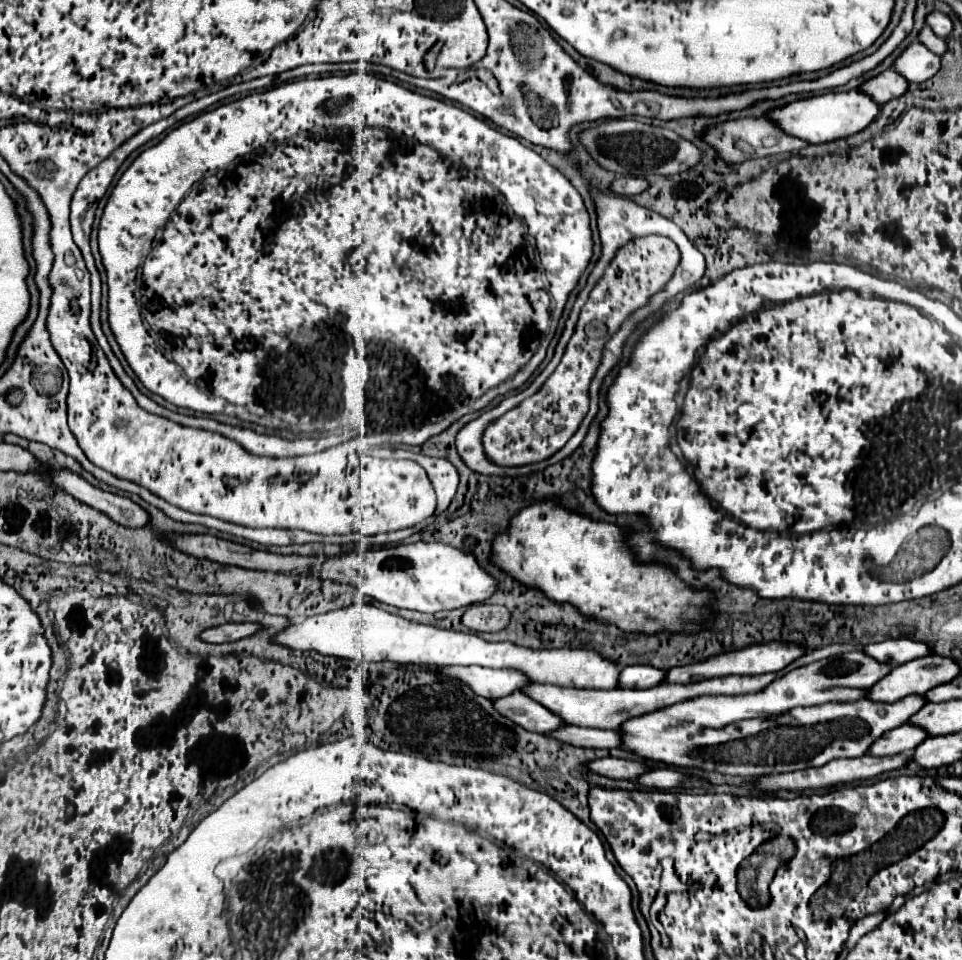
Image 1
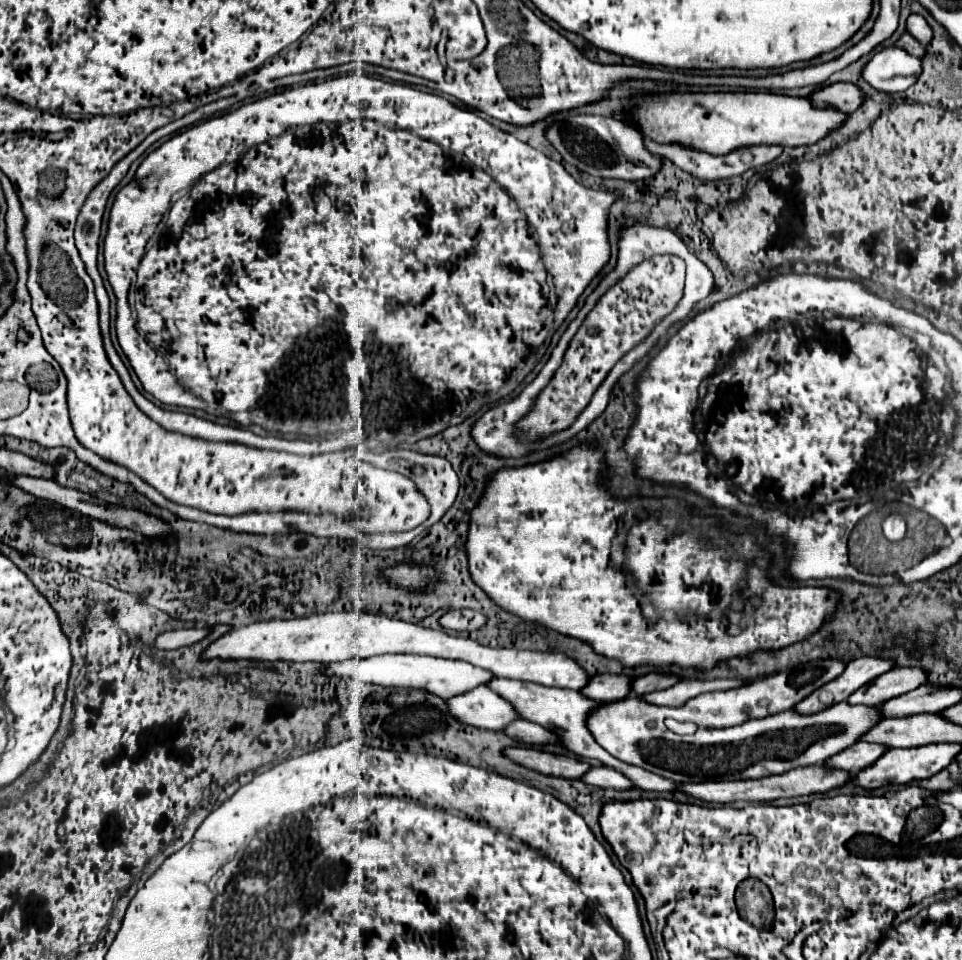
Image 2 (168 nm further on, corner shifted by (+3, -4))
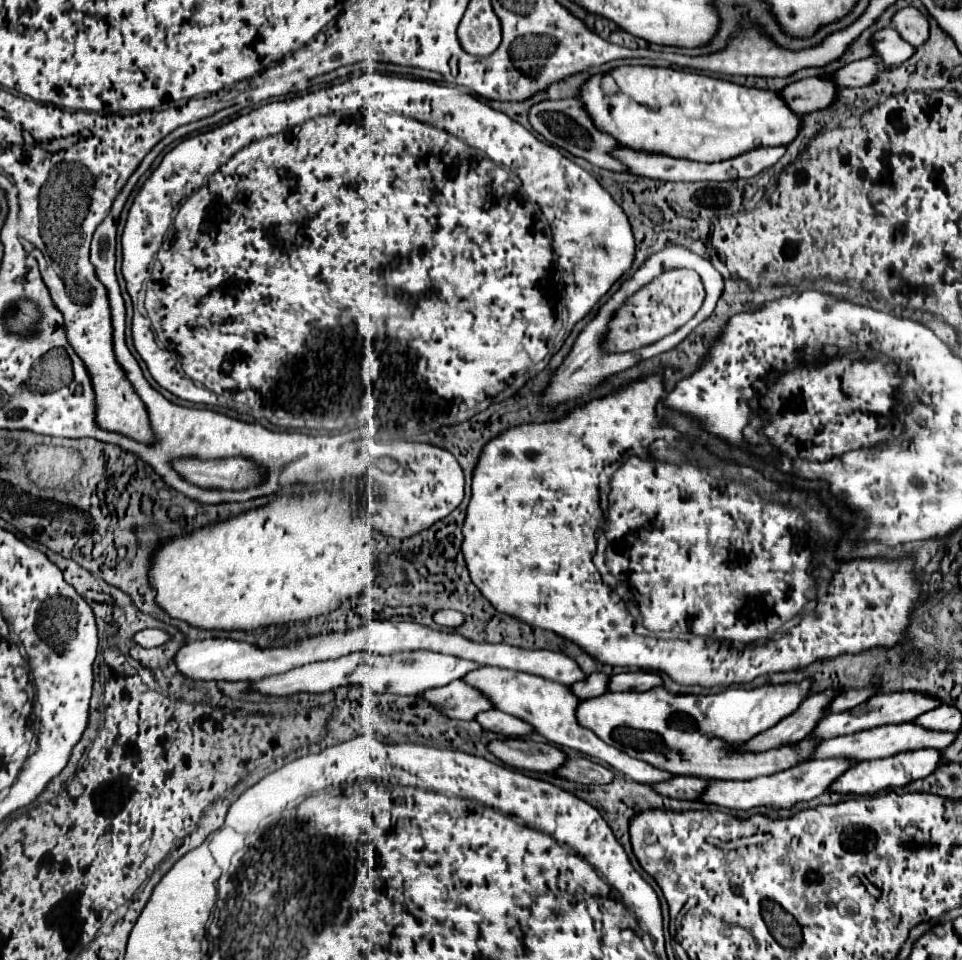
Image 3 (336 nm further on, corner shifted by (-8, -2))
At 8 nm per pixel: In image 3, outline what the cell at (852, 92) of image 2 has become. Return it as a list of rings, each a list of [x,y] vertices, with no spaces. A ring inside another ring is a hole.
[[[801,79],[783,87],[779,95],[785,99],[787,107],[793,113],[803,115],[825,109],[829,103],[833,103],[833,99],[837,97],[837,89],[825,79]]]

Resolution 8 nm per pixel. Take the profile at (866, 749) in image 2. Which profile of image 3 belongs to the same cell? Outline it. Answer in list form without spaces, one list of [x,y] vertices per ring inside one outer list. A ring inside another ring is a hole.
[[[819,759],[819,761],[809,761],[795,765],[791,769],[779,771],[777,775],[767,775],[767,777],[757,777],[751,781],[719,781],[719,779],[709,779],[709,787],[705,789],[705,795],[699,799],[705,805],[719,805],[725,809],[735,809],[735,811],[751,811],[757,807],[767,807],[767,809],[791,809],[793,805],[801,801],[811,801],[819,797],[827,787],[849,767],[855,763],[845,763],[845,759]]]

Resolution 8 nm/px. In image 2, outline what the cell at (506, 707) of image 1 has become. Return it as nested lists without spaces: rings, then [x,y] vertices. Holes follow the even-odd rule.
[[[476,687],[474,691],[452,697],[446,703],[450,713],[462,723],[482,729],[506,729],[506,725],[520,719],[518,711],[490,687]]]

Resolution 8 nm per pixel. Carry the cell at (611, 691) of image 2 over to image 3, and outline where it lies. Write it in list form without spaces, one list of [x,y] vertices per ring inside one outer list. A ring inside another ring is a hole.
[[[593,673],[589,677],[585,677],[579,683],[571,685],[571,691],[579,697],[579,699],[589,699],[589,697],[597,697],[599,693],[607,691],[607,681],[609,677],[603,673]]]

